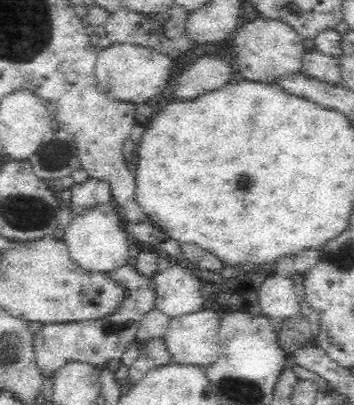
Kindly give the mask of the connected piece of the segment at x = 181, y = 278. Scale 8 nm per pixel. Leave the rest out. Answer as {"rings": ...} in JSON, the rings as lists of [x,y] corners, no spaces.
{"rings":[[[171,265],[153,276],[150,281],[154,293],[153,309],[171,318],[201,309],[204,299],[200,287],[188,272],[180,265]]]}

